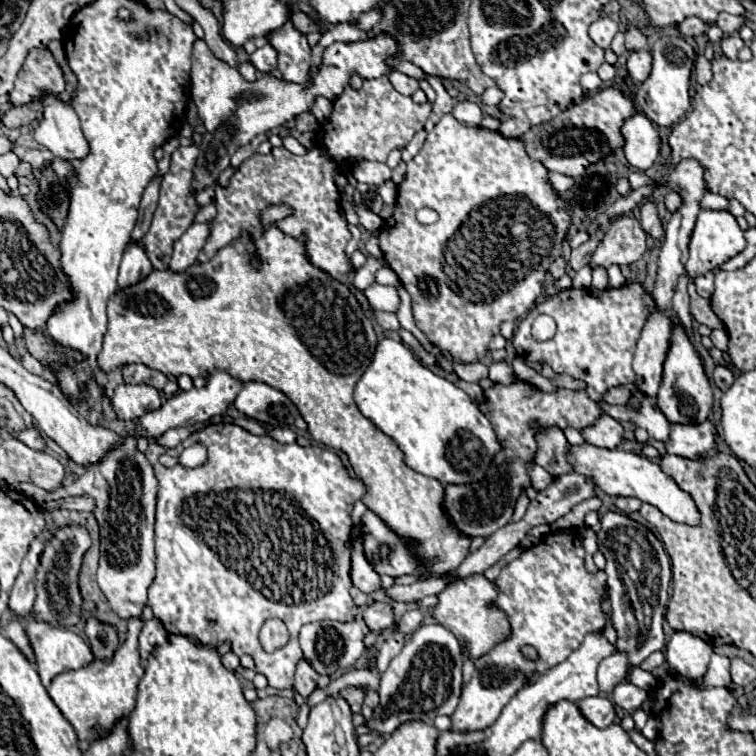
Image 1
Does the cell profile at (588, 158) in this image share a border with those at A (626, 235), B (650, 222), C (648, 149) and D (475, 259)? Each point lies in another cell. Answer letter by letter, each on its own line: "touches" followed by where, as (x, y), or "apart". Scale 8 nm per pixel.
A: apart
B: apart
C: touches (622, 126)
D: touches (531, 157)

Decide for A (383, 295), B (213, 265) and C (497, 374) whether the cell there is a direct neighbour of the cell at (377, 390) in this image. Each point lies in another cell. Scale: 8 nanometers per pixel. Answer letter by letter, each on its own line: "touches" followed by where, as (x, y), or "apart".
A: apart
B: touches (381, 431)
C: apart

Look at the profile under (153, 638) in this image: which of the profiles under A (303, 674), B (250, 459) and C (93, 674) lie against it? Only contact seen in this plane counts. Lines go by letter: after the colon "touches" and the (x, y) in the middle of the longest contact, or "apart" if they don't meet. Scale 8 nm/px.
A: apart
B: touches (162, 624)
C: touches (138, 644)

